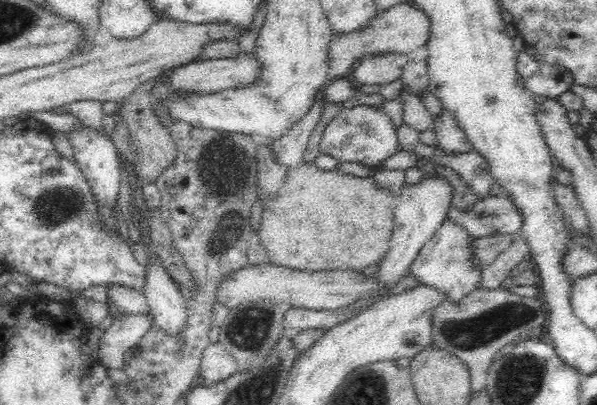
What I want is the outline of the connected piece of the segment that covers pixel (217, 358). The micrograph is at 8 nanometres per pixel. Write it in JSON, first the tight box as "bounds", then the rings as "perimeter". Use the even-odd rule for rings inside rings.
{"bounds":[199,343,239,385],"perimeter":[[[210,343],[201,358],[199,380],[203,385],[214,385],[239,371],[236,360],[219,343]]]}

